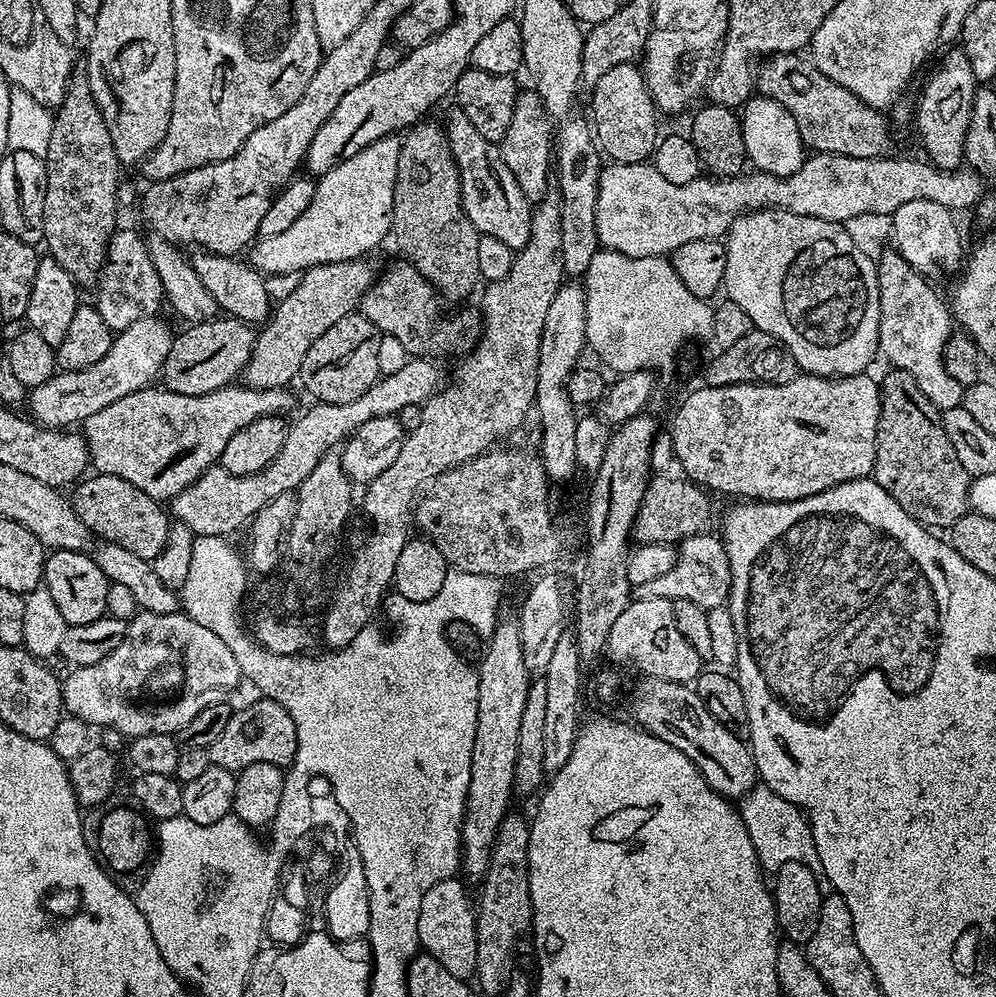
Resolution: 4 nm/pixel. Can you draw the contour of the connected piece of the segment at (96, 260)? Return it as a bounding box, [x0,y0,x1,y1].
[43,75,122,286]

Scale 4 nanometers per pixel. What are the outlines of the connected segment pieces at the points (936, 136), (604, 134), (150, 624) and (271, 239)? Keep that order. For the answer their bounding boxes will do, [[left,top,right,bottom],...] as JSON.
[[916,50,978,170],[590,63,661,164],[63,610,241,738],[249,135,400,276]]

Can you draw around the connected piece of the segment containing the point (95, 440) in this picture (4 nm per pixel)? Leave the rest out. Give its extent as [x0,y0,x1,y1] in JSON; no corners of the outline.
[82,386,291,502]

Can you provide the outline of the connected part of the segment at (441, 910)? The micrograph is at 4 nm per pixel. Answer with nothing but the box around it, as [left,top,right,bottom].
[418,878,476,981]

